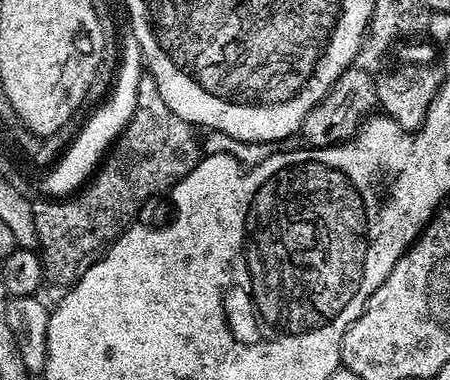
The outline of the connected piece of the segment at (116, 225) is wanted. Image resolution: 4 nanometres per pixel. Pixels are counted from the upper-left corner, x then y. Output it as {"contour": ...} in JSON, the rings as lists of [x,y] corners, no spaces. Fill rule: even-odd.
{"contour":[[[144,71],[138,79],[137,107],[133,117],[103,158],[94,179],[89,180],[86,187],[81,188],[71,199],[32,201],[38,252],[40,260],[44,262],[47,280],[56,285],[67,286],[72,268],[76,268],[74,273],[77,278],[86,275],[86,271],[90,271],[90,267],[94,267],[94,263],[98,263],[114,242],[137,220],[136,212],[155,193],[167,194],[183,177],[190,175],[192,168],[202,159],[202,137],[196,133],[199,133],[197,126],[174,115],[170,107],[166,107],[154,75]]]}

